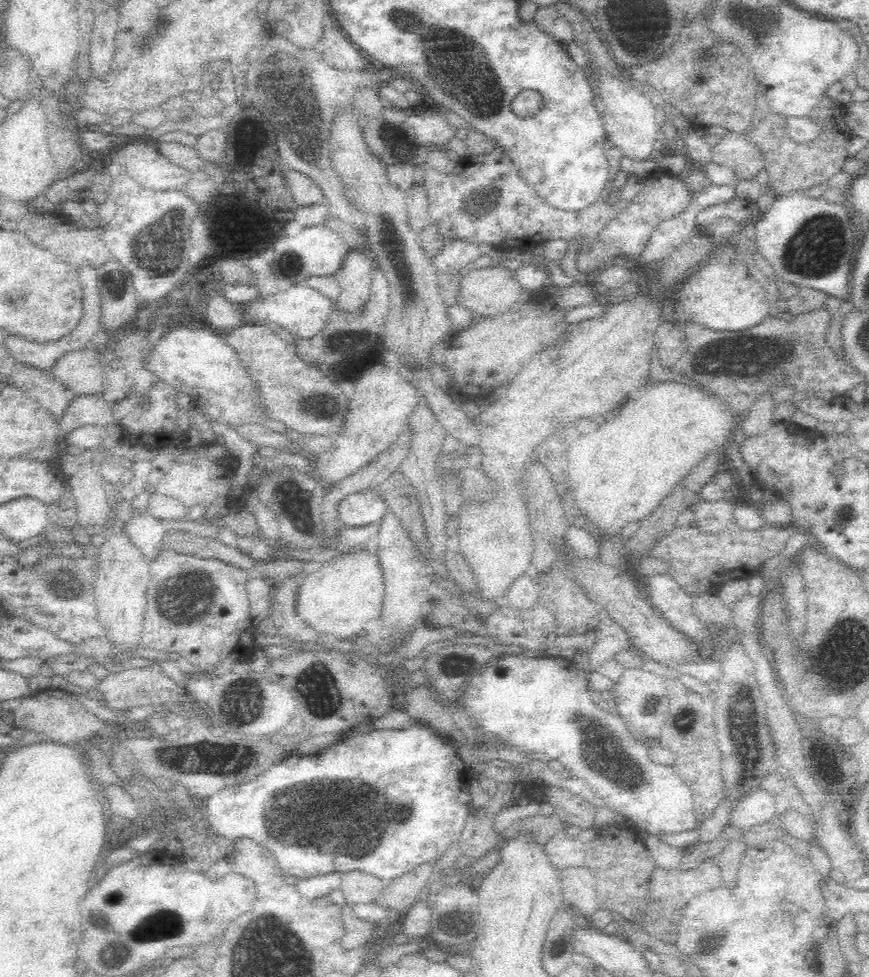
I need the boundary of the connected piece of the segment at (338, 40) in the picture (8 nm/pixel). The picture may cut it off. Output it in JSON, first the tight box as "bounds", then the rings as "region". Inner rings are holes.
{"bounds":[319,13,370,71],"region":[[[331,13],[323,16],[323,25],[319,42],[324,44],[324,58],[328,63],[341,71],[366,70],[370,62],[362,62],[358,50],[352,50],[354,42],[345,34]]]}

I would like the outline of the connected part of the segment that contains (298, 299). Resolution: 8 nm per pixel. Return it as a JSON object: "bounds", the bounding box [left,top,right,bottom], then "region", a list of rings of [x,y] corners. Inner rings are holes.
{"bounds":[244,285,330,340],"region":[[[306,285],[292,286],[286,292],[268,295],[268,298],[260,298],[246,304],[244,317],[250,326],[266,327],[273,331],[286,330],[288,334],[297,340],[312,340],[322,333],[330,320],[330,302],[320,296],[316,290],[306,288]]]}

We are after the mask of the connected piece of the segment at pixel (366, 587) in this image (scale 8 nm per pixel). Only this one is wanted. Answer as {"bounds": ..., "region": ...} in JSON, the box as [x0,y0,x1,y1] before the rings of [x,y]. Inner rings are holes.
{"bounds":[298,548,384,639],"region":[[[356,548],[346,552],[344,556],[336,556],[328,560],[326,566],[310,574],[298,593],[300,616],[310,618],[310,626],[318,632],[324,632],[323,638],[330,639],[326,634],[334,634],[338,638],[356,636],[364,632],[364,626],[370,620],[380,616],[384,600],[384,580],[378,554],[366,548]]]}

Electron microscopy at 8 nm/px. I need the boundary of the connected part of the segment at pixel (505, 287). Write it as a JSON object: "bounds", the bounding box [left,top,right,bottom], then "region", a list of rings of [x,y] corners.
{"bounds":[456,262,525,318],"region":[[[481,262],[462,271],[456,306],[458,305],[464,310],[468,310],[470,317],[473,318],[480,318],[480,316],[492,318],[492,316],[500,316],[500,314],[511,310],[510,306],[523,294],[525,293],[518,286],[518,282],[512,280],[512,272],[502,270],[502,265],[496,266]]]}

